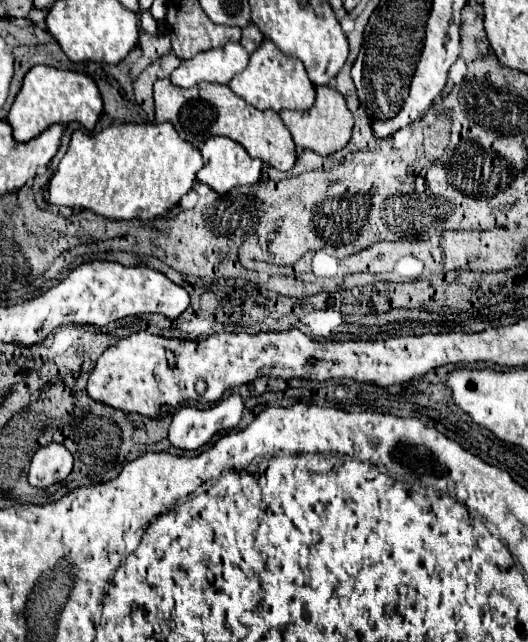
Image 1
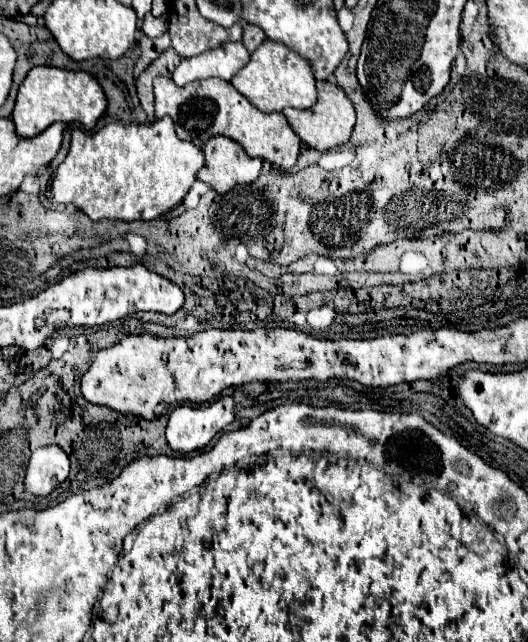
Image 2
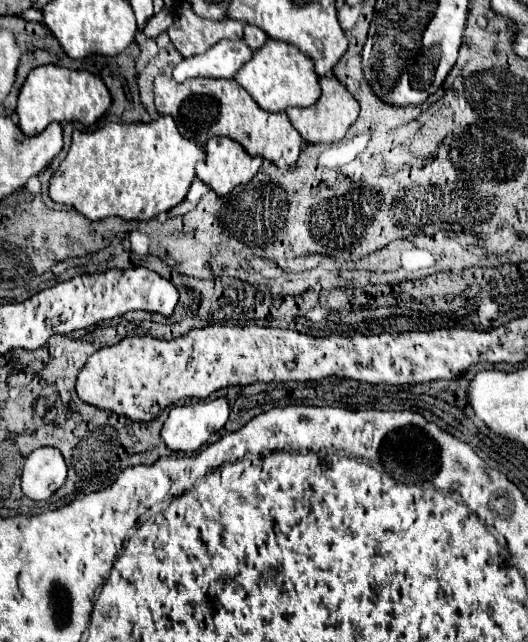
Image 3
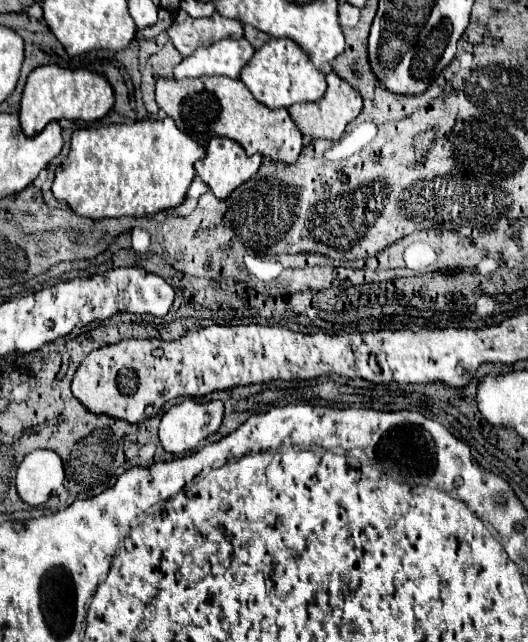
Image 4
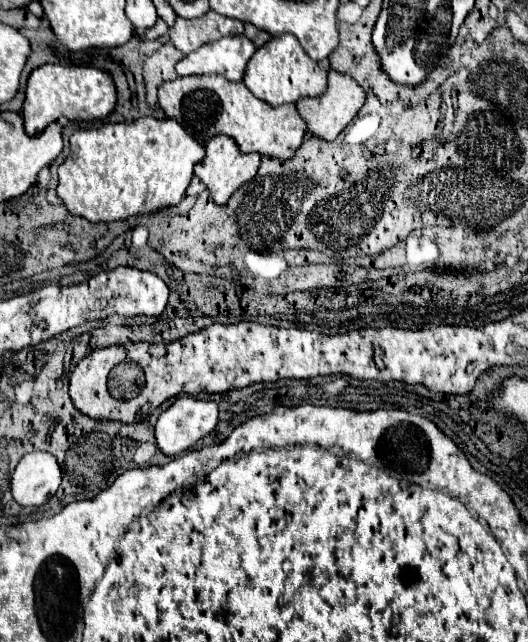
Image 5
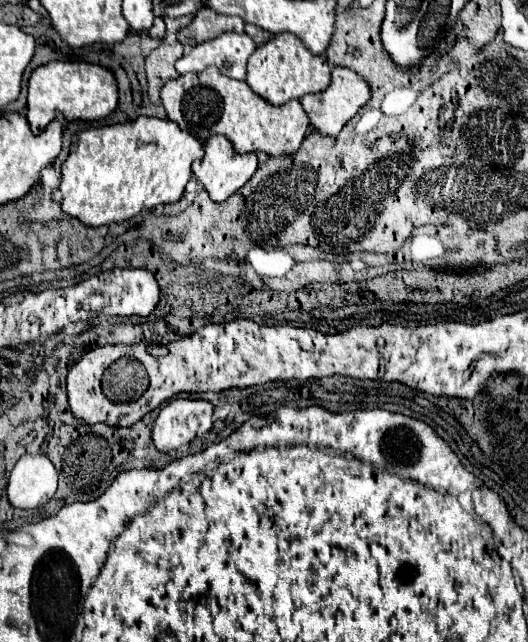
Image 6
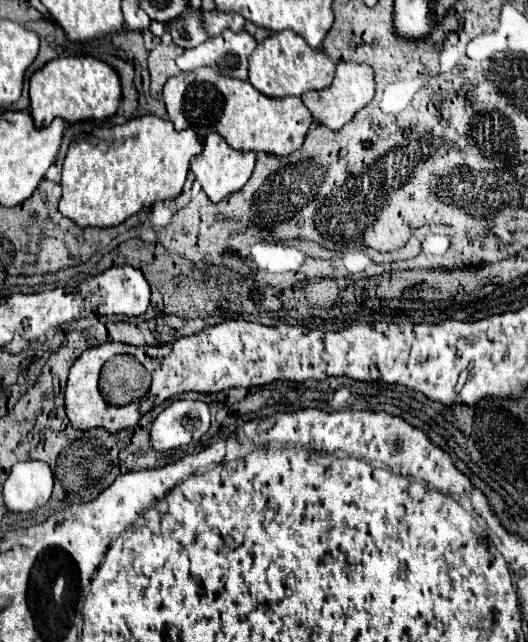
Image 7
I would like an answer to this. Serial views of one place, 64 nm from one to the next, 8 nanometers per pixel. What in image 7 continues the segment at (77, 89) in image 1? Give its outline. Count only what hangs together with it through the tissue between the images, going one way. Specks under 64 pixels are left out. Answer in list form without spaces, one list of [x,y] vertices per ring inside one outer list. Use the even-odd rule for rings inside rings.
[[[90,56],[50,60],[30,78],[30,114],[36,128],[48,126],[54,118],[62,118],[66,122],[104,120],[116,114],[118,104],[120,80],[116,70]]]

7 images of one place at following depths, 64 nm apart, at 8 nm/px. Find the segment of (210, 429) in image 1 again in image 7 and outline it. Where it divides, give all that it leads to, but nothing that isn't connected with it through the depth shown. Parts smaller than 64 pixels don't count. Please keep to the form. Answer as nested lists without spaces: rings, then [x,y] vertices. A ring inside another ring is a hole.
[[[174,400],[152,424],[152,446],[158,452],[186,446],[198,440],[210,428],[210,410],[206,402]]]

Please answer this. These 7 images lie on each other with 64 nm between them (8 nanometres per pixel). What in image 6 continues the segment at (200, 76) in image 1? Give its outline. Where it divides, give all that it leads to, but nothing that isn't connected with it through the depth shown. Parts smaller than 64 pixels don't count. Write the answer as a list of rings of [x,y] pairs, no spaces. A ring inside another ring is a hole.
[[[226,32],[214,40],[198,44],[184,52],[176,62],[178,74],[202,72],[208,66],[216,66],[224,76],[244,80],[246,78],[246,60],[256,50],[256,44],[248,34]]]

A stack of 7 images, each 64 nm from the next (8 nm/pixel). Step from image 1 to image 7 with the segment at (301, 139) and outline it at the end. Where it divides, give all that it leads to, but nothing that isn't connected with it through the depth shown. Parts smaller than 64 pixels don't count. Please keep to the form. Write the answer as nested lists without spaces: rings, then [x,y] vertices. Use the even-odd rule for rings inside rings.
[[[340,62],[336,66],[336,76],[334,82],[328,88],[322,90],[314,90],[314,92],[306,92],[302,96],[304,106],[312,112],[312,118],[330,128],[330,130],[340,130],[346,122],[350,122],[354,118],[354,114],[364,108],[370,100],[374,98],[374,76],[370,66],[366,64],[356,64],[356,62]]]

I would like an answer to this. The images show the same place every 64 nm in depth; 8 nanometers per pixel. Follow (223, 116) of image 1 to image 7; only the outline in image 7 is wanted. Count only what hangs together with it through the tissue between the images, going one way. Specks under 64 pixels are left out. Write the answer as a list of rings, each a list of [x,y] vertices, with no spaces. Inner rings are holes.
[[[200,68],[192,72],[180,72],[166,80],[162,98],[166,102],[168,118],[176,130],[194,130],[198,138],[208,134],[220,134],[234,150],[266,152],[276,156],[288,156],[296,152],[308,126],[312,124],[312,114],[302,104],[300,98],[278,98],[272,100],[252,88],[250,82],[228,78],[212,68]]]

